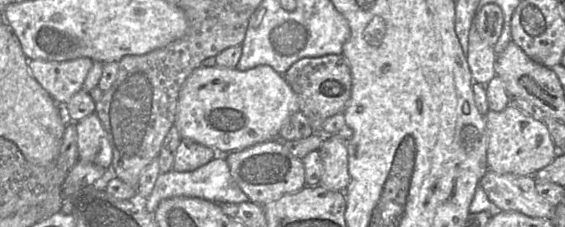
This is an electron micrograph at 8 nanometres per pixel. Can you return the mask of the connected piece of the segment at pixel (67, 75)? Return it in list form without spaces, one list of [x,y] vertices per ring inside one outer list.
[[[88,57],[67,61],[28,60],[28,69],[34,79],[59,105],[66,105],[82,89],[93,65]]]

